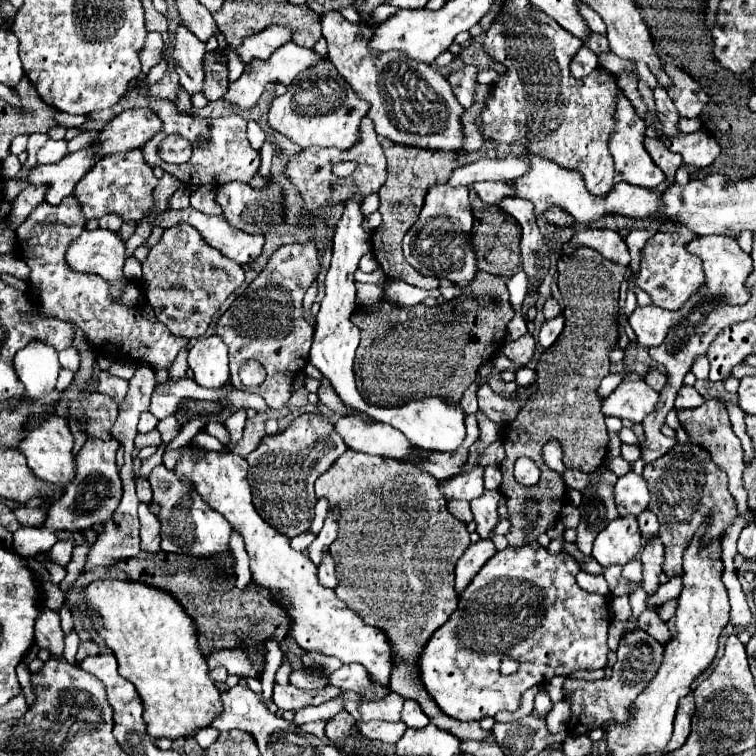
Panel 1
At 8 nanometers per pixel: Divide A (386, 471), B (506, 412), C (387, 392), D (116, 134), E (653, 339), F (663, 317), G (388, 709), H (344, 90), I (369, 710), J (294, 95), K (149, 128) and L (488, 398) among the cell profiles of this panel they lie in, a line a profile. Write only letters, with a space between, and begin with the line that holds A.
A
B L
C
D K
E F
G I
H J

